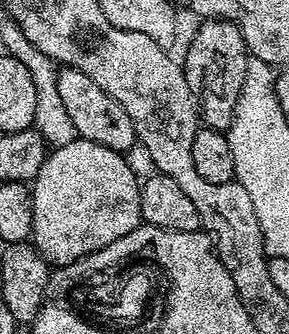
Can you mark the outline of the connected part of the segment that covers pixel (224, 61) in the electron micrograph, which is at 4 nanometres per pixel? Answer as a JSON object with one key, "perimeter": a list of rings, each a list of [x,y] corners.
{"perimeter":[[[202,20],[183,56],[185,78],[197,101],[200,120],[208,128],[222,131],[228,130],[235,115],[235,103],[239,103],[239,91],[243,91],[243,75],[247,75],[250,58],[240,27],[227,20]]]}

